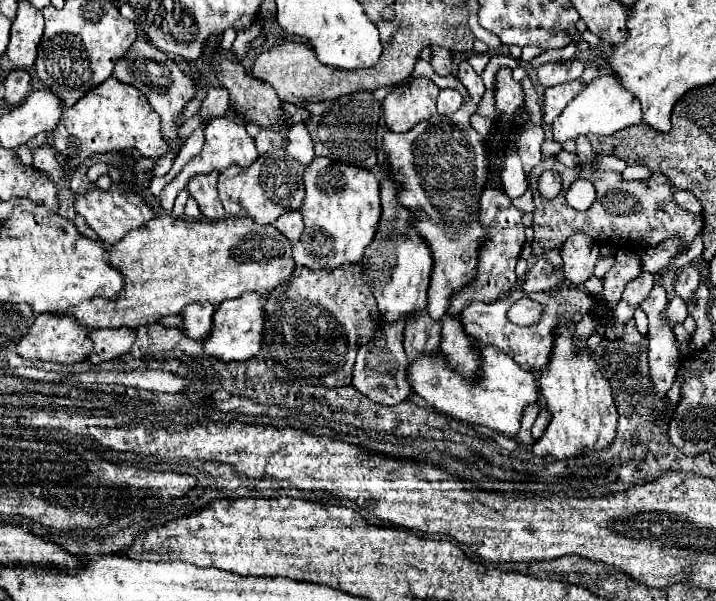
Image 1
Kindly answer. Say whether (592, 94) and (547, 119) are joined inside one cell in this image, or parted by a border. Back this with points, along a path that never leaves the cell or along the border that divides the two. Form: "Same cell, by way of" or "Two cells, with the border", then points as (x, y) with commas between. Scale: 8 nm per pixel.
Two cells, with the border (551, 127), (554, 120), (572, 101), (572, 98), (577, 96), (587, 84)

